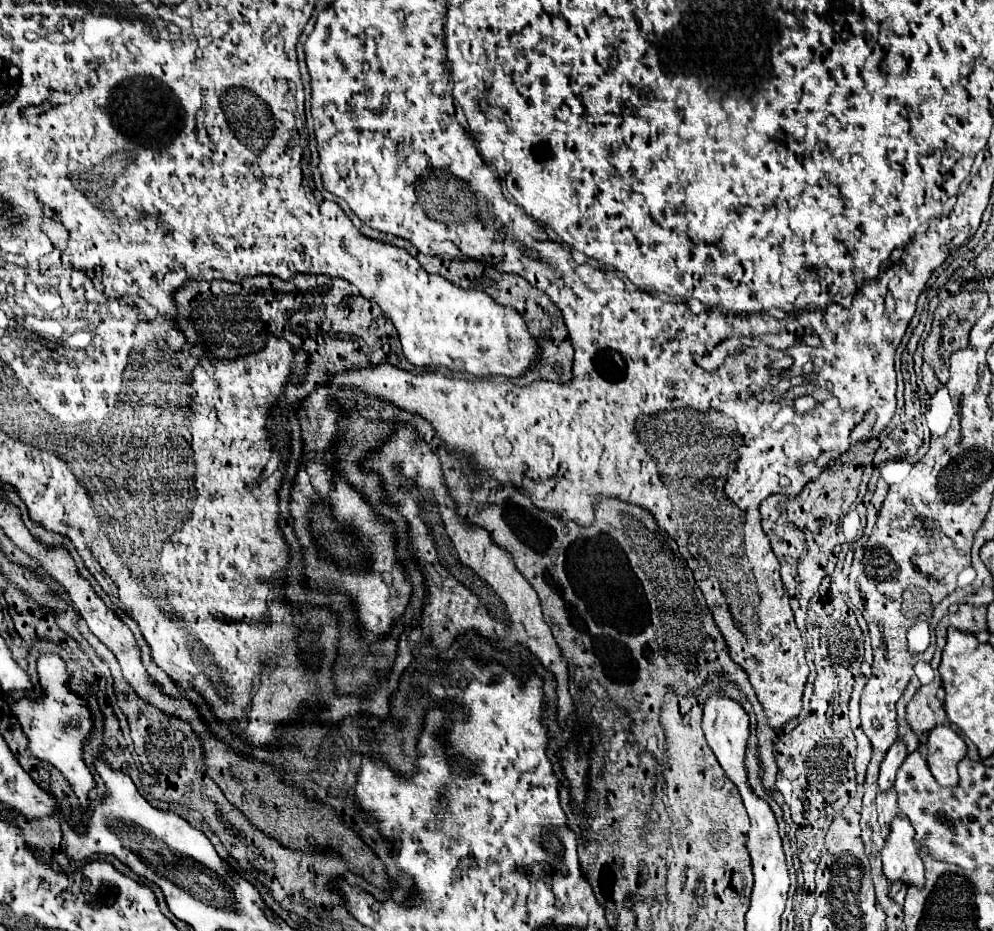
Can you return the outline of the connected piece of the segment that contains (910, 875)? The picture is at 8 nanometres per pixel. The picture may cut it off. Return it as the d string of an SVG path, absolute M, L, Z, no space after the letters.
M897 814L891 822L891 834L881 850L883 874L889 880L901 880L907 884L923 886L923 860L919 856L919 844L915 842L915 830L903 814Z

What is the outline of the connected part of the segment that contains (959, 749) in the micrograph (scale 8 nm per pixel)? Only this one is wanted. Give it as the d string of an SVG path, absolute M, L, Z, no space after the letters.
M949 726L929 732L929 768L941 786L959 786L959 762L967 758L967 744Z

